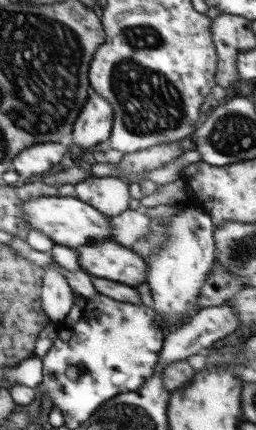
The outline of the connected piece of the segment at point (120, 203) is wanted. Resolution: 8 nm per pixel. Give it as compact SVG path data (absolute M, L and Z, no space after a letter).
M89 176L75 185L75 196L94 205L107 216L117 216L129 209L128 183L120 177Z

